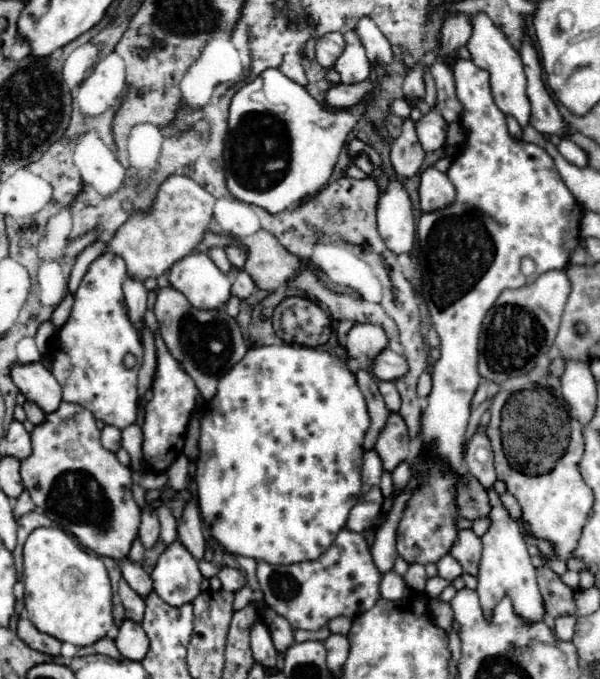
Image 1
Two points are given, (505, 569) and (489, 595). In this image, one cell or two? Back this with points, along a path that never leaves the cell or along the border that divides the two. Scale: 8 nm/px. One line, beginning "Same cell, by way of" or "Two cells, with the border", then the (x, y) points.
Same cell, by way of (489, 581)

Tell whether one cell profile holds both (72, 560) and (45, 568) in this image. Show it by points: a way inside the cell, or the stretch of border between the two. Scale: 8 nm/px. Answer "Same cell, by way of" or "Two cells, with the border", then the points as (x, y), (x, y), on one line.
Same cell, by way of (61, 568)

